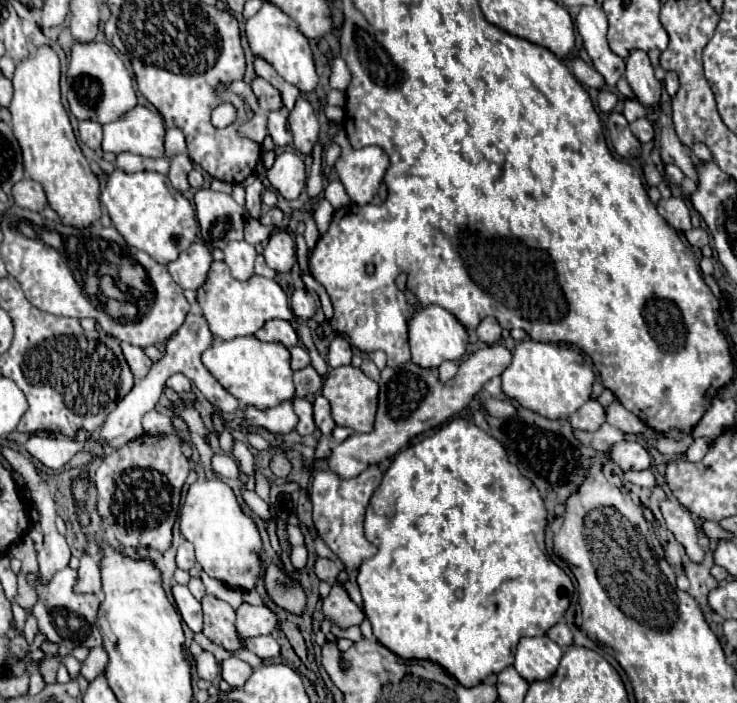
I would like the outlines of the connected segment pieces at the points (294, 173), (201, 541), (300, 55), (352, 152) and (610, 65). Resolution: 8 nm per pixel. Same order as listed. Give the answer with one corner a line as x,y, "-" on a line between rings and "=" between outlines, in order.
295,152
280,153
270,169
258,173
258,179
262,177
266,177
284,199
296,199
306,185
304,161
=
206,479
190,485
180,511
180,533
194,543
196,561
210,577
242,591
256,587
256,581
262,575
262,537
256,523
244,515
228,483
222,479
=
266,1
262,5
262,9
246,21
246,37
248,37
252,53
266,59
284,81
292,83
302,93
314,91
314,87
318,85
318,75
314,69
310,41
300,33
298,25
286,13
282,13
278,7
274,7
272,3
=
344,131
336,133
334,143
342,149
334,169
346,193
356,205
370,203
388,169
388,155
380,147
354,149
=
582,7
576,17
576,29
583,40
583,46
592,59
592,67
604,77
608,87
614,87
616,81
624,75
624,59
614,55
606,41
608,21
604,11
594,7

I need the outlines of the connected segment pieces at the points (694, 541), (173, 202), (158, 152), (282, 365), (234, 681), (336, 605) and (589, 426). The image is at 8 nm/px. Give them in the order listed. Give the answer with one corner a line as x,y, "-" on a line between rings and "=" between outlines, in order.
670,499
660,501
660,511
664,515
666,527
684,545
688,557
692,561
702,561
704,559
704,551
698,545
698,529
696,529
696,523
692,519
692,513
688,509
684,509
680,503
670,501
=
114,169
114,173
108,175
100,203
106,207
112,225
118,229
124,241
130,247
148,253
162,265
174,261
180,251
188,249
198,233
198,221
190,201
170,187
166,175
154,171
126,173
122,169
=
136,105
120,121
102,125
102,149
112,153
130,151
142,157
164,157
164,119
=
254,335
236,337
232,341
218,339
210,349
202,353
202,363
216,377
216,381
242,405
270,409
294,397
290,351
280,343
264,343
258,341
=
232,655
226,661
222,661
222,679
232,687
242,687
250,675
252,675
252,667
242,659
=
338,581
330,595
324,599
324,615
332,619
338,627
348,629
352,625
360,625
364,619
362,609
348,597
348,591
344,589
344,583
=
598,401
584,403
570,417
570,425
574,429
582,429
582,431
596,431
596,429
600,429
600,425
604,421
606,421
606,413
604,413
604,409
602,409
602,405

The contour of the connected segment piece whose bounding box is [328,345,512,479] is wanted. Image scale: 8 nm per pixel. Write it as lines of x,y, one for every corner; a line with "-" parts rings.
490,345
486,349
472,353
466,361
462,361
456,377
448,383
440,383
430,369
422,369
412,361
400,367
384,367
380,379
378,415
374,431
354,433
344,443
336,445
328,459
330,469
338,473
342,479
350,479
360,475
370,465
380,463
384,457
396,455
402,447
406,447
406,443
412,437
446,423
454,413
466,409
468,403
474,399
474,395
482,389
482,385
494,375
500,375
510,365
510,359
512,353
506,347

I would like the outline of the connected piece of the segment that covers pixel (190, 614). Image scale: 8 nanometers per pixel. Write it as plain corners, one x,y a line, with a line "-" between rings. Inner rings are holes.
172,583
172,595
174,595
174,601
176,601
176,607
184,619
184,623
194,631
194,633
200,633
202,631
202,605
200,601
196,601
192,597
192,593
188,591
186,585
180,585
180,583

